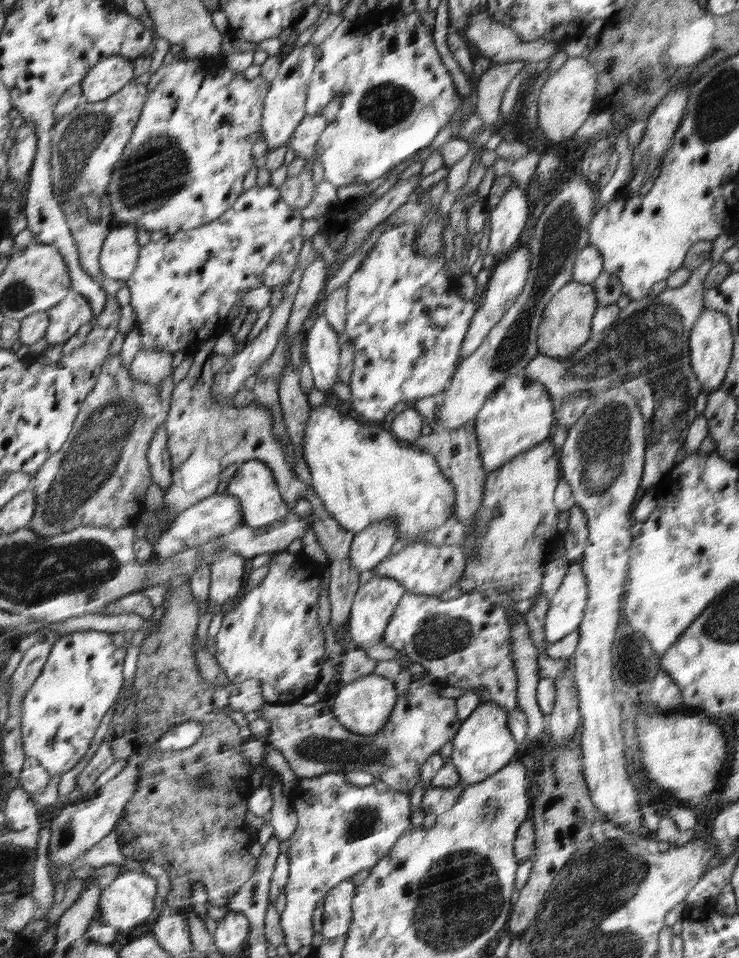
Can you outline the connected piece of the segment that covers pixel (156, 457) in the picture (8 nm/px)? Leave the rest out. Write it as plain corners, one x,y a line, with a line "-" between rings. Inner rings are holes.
164,425
154,435
152,448
150,448
150,464
153,467
153,479
162,488
167,489
172,478
172,460
168,448
168,427

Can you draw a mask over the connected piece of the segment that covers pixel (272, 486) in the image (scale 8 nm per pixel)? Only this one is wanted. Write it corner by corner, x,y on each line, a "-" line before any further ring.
254,460
245,461
240,468
237,469
234,476
228,483
225,490
226,494
235,496
240,503
243,522
242,525
247,528
258,528
258,526
267,526
274,520
286,516
292,508
288,508
282,498
280,488
277,486
276,476
264,461

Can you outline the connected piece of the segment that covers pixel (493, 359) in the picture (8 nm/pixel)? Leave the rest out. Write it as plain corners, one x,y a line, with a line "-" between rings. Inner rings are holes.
567,180
555,195
547,199
542,214
534,224
534,236
530,240
532,262
525,288
505,316
490,329
485,342
468,358
458,364
448,389
440,395
442,403
436,411
440,426
457,429
474,419
488,400
506,380
525,368
540,353
537,346
537,333
542,314
552,298
569,282
573,281
573,269
581,251
589,246
589,225
593,220
594,190
584,180

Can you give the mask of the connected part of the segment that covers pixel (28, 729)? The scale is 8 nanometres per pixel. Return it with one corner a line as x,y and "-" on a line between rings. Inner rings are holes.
82,630
56,639
40,679
26,693
22,733
28,757
34,757
53,776
70,772
90,750
94,736
124,688
127,652
114,644
109,632

